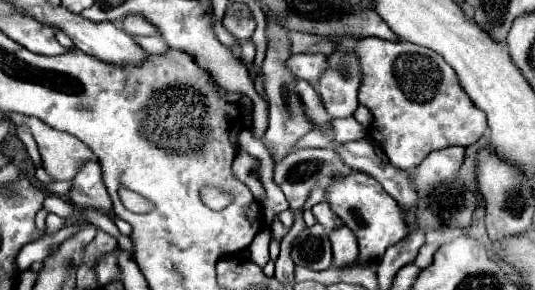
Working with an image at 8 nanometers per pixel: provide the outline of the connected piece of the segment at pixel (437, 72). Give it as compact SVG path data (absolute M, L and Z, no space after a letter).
M359 38L355 40L353 52L357 54L357 62L361 66L359 102L367 106L373 114L373 122L369 124L367 134L389 156L389 162L393 166L403 170L413 170L433 150L441 150L447 146L471 146L485 134L487 130L485 112L481 112L475 104L471 106L471 98L459 86L453 68L439 54L433 54L433 50L421 48L411 42Z

